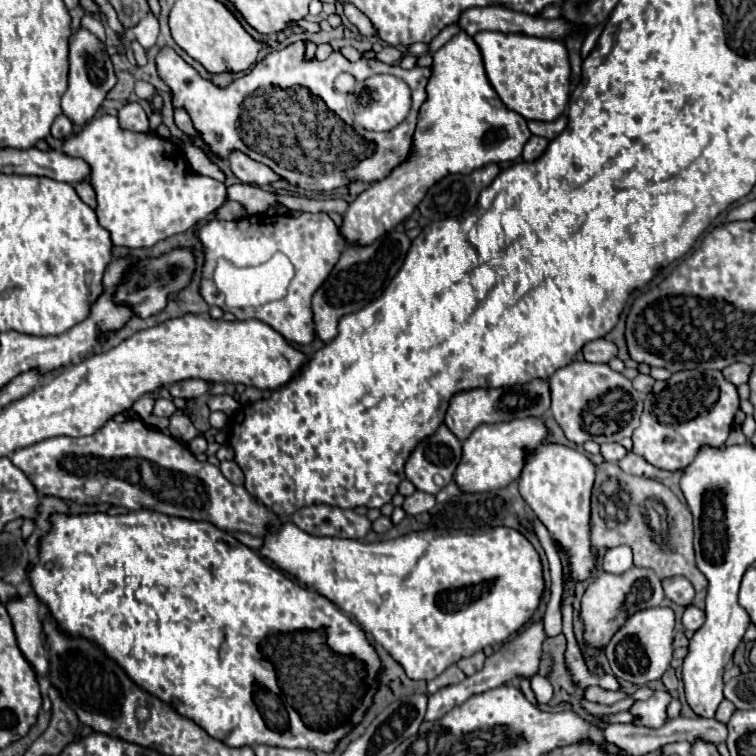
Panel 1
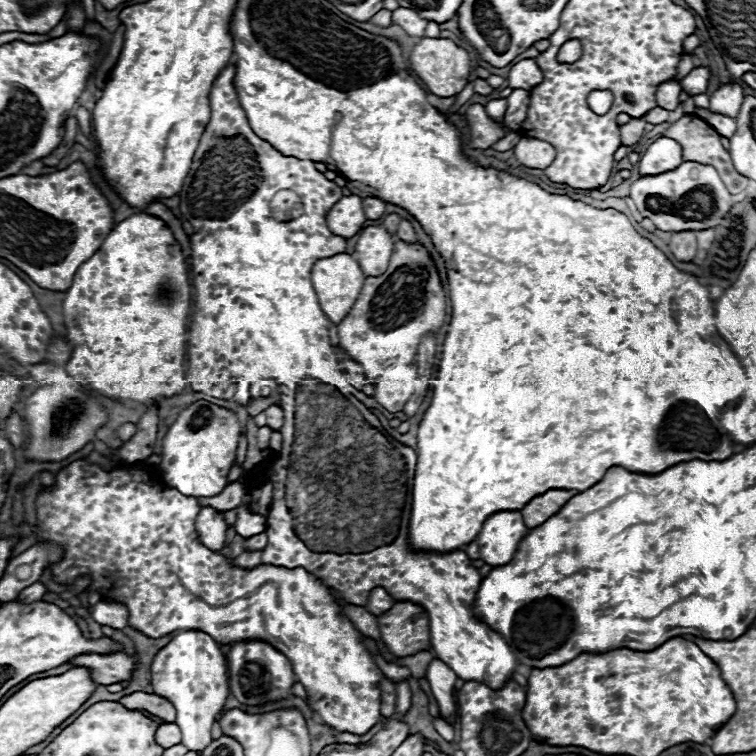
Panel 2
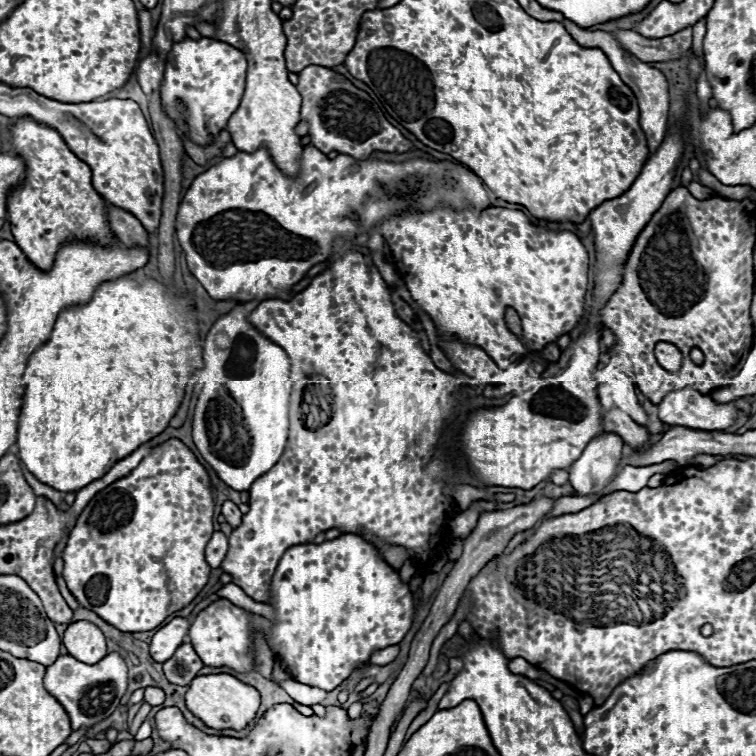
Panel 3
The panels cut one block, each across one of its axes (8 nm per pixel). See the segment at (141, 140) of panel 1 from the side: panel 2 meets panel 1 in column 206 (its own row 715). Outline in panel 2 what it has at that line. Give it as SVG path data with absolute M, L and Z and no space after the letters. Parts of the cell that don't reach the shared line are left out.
M182 630L164 646L152 662L154 694L168 698L176 708L176 724L182 730L182 744L188 750L202 752L210 742L210 728L222 712L230 694L228 666L220 644L206 632Z

